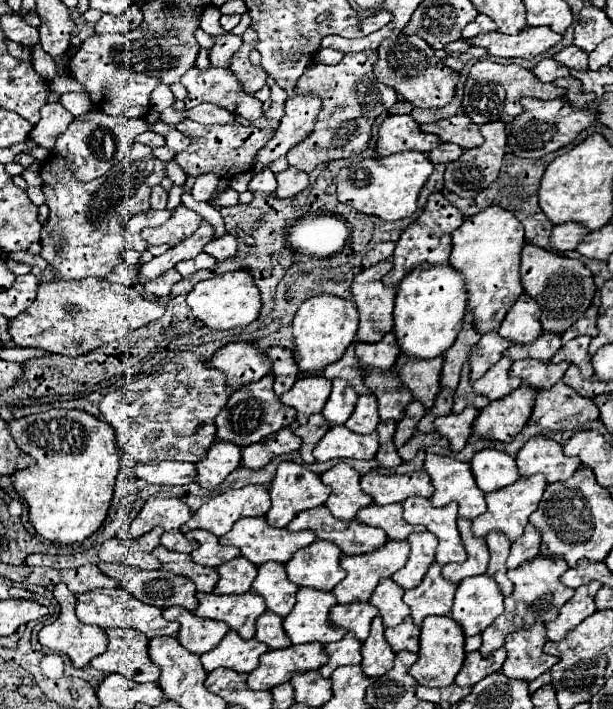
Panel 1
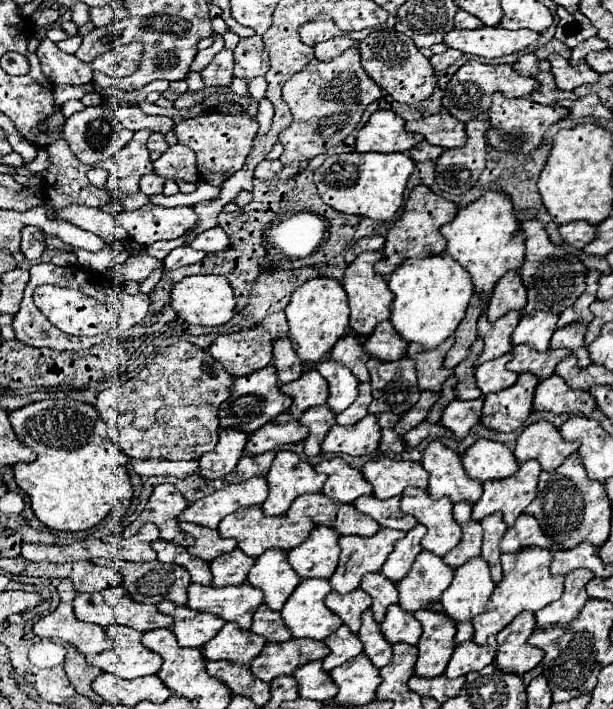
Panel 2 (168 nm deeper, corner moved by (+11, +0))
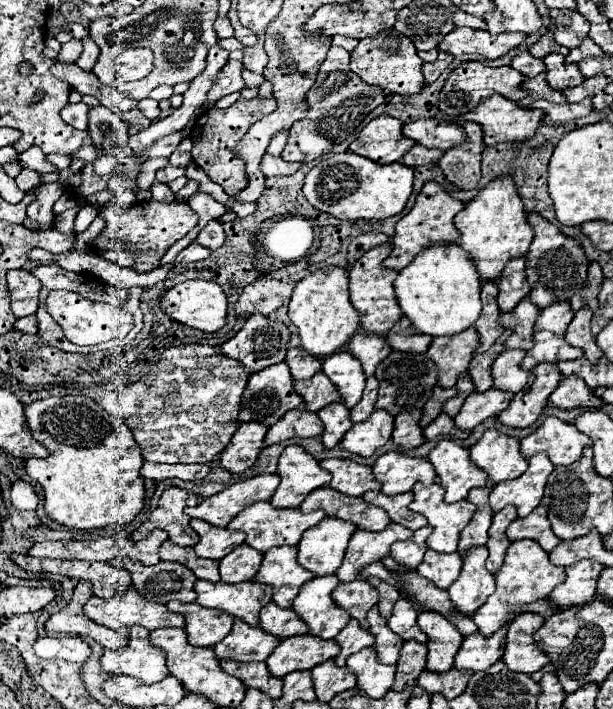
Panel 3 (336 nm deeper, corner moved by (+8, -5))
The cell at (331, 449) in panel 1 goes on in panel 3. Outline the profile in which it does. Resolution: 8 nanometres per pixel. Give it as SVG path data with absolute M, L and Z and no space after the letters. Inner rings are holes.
M375 410L369 420L353 424L353 428L343 436L339 446L351 454L369 458L379 448L383 448L393 432L393 416L383 410Z

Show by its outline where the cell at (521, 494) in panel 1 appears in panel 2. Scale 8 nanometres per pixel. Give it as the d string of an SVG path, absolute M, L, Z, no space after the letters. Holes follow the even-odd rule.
M530 459L528 463L520 465L520 469L512 477L492 479L492 481L484 483L484 493L474 505L472 519L480 521L486 515L502 511L504 523L512 525L518 519L518 515L536 497L540 473L542 473L540 463Z

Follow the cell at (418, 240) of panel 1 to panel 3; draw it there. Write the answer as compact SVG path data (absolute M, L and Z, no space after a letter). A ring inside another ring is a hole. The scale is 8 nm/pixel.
M427 182L423 190L417 194L417 200L411 208L409 214L405 214L397 226L395 226L395 236L393 236L393 250L389 258L383 262L385 268L389 270L403 270L407 264L411 264L421 250L433 246L433 244L455 244L459 240L459 232L453 226L455 214L463 208L463 202L451 198L439 184Z

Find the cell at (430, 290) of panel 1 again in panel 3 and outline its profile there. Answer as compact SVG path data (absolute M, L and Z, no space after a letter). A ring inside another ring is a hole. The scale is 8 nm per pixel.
M457 244L425 248L413 264L405 266L395 280L395 294L403 314L417 334L453 336L473 326L481 314L481 280L469 256Z

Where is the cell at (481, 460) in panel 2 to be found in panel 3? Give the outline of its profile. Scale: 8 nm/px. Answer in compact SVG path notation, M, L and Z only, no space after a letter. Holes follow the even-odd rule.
M487 430L469 452L471 462L487 472L493 484L513 480L527 470L527 460L519 452L519 440L497 430Z

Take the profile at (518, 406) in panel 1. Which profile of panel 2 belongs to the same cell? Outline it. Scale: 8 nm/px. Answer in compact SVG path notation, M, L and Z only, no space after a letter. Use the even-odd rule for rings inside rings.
M522 373L516 385L486 395L480 423L494 431L516 431L522 427L532 411L532 399L538 383L540 379L536 379L536 375Z

